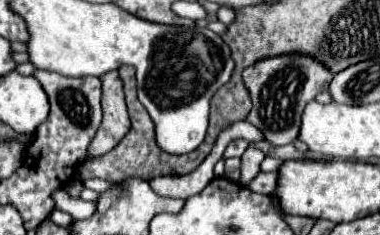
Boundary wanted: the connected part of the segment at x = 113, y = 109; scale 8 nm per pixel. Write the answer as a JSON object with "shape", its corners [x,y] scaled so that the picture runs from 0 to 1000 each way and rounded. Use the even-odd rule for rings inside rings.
{"shape":[[[308,302],[276,311],[266,328],[271,353],[271,523],[234,626],[234,668],[261,668],[292,643],[345,549],[345,515],[334,489],[324,345]]]}

